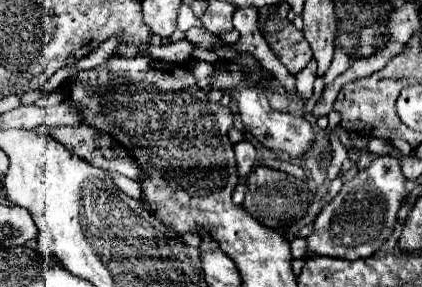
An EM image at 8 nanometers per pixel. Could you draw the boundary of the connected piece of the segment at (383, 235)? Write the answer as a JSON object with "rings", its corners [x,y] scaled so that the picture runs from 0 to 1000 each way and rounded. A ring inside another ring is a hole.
{"rings":[[[903,544],[903,551],[884,557],[884,571],[865,599],[851,599],[836,634],[813,641],[808,669],[784,697],[784,711],[775,711],[751,746],[746,801],[727,829],[727,850],[732,850],[727,878],[732,885],[746,878],[761,892],[789,892],[789,899],[799,892],[799,899],[818,899],[818,906],[874,899],[879,885],[889,885],[889,871],[898,871],[898,857],[908,857],[908,843],[931,808],[931,794],[941,780],[941,732],[955,697],[960,697],[960,620],[945,592],[945,564],[931,544]]]}

